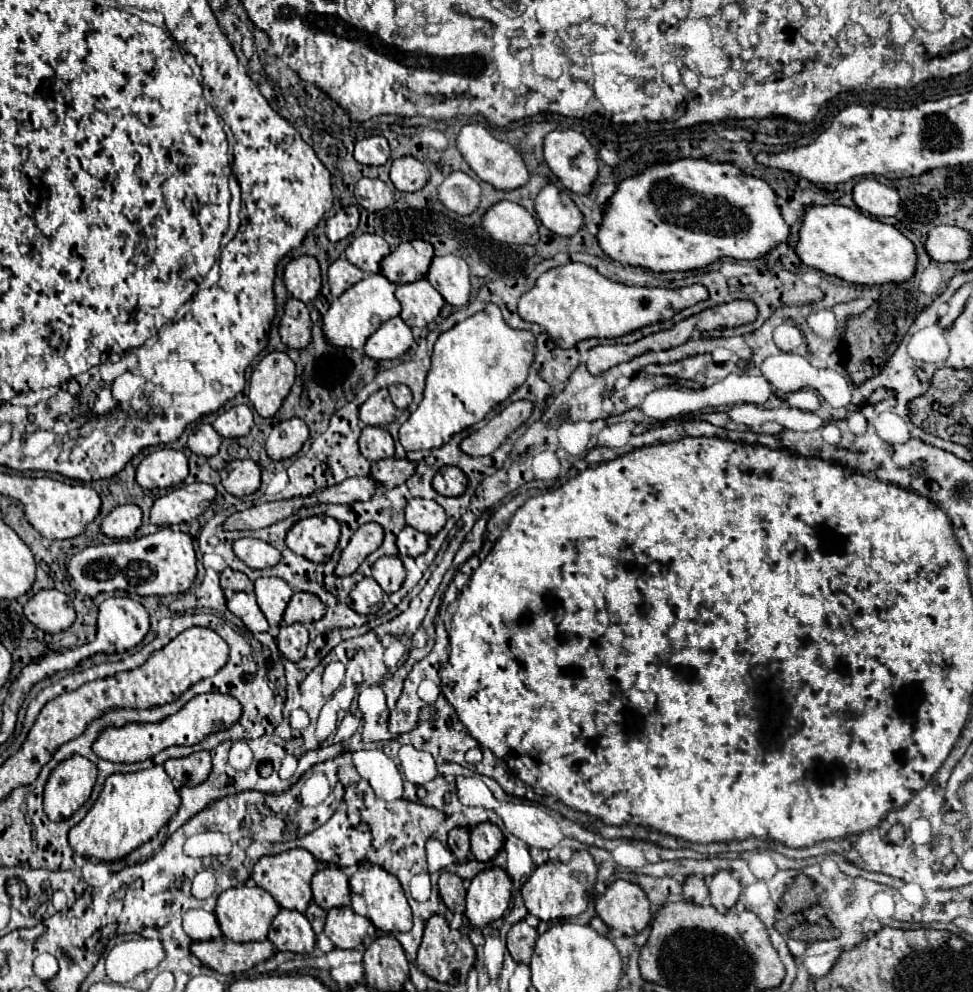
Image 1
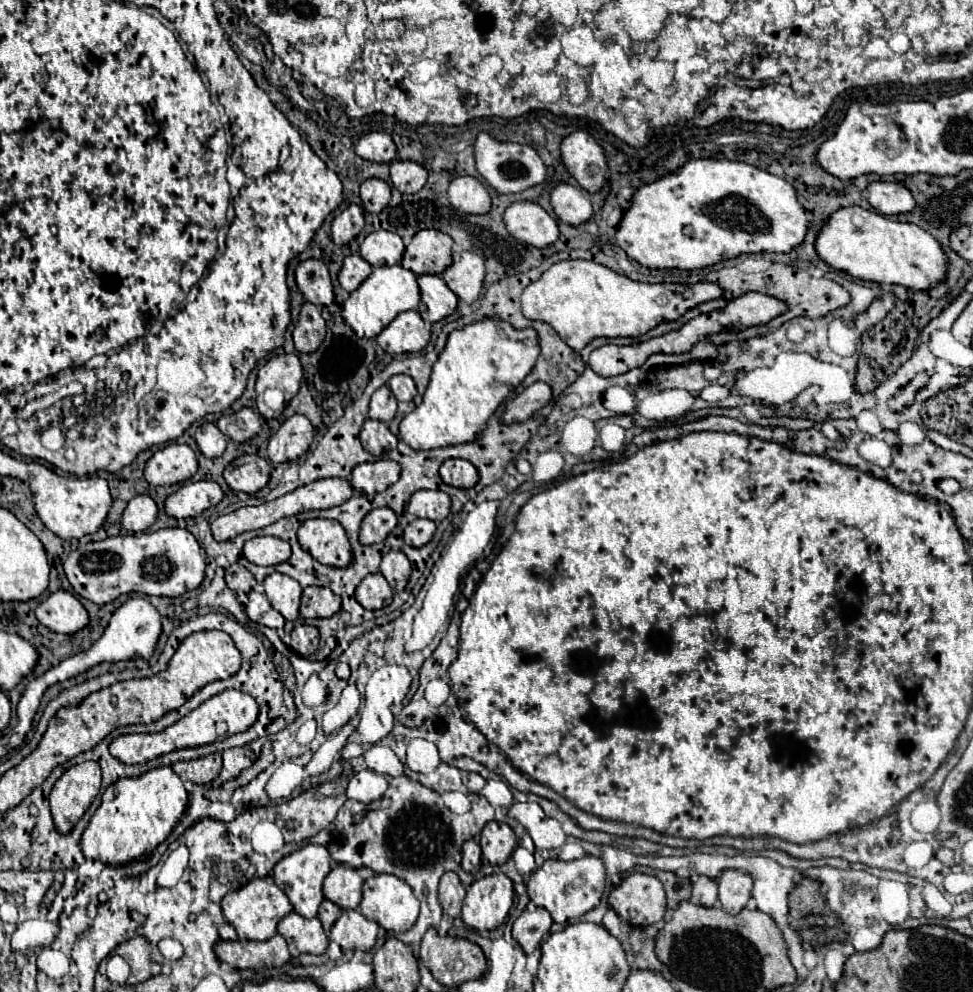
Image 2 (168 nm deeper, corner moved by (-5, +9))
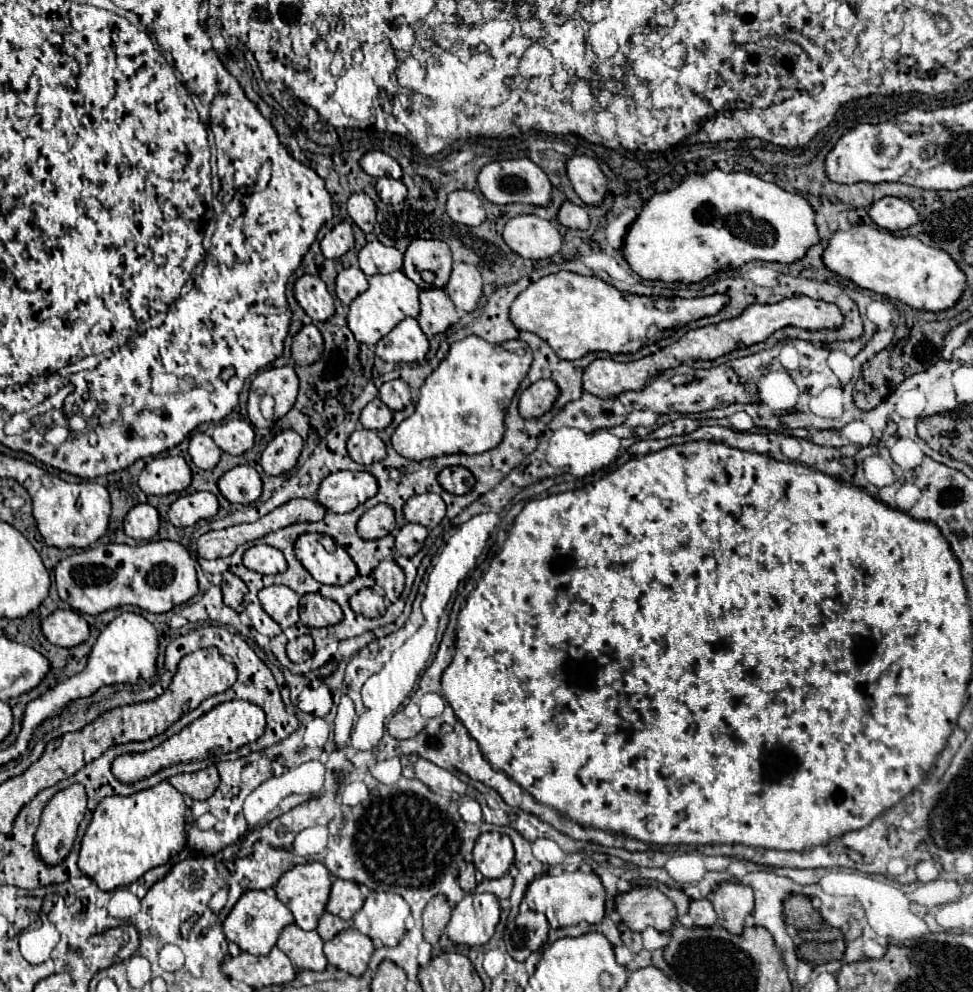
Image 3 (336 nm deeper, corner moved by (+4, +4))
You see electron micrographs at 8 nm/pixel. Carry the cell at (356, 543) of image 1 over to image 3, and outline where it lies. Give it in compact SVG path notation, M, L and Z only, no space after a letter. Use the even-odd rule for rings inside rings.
M376 505L372 507L370 511L366 511L362 515L362 519L358 521L356 529L358 529L358 535L366 541L374 541L374 539L380 539L380 537L386 537L392 529L394 529L396 521L394 521L394 511L390 505Z

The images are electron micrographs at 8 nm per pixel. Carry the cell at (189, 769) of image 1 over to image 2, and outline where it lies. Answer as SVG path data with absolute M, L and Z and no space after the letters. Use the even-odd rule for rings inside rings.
M209 754L205 758L197 758L189 762L177 762L171 768L177 772L181 780L189 780L193 784L209 784L219 776L223 762L221 762L221 754Z

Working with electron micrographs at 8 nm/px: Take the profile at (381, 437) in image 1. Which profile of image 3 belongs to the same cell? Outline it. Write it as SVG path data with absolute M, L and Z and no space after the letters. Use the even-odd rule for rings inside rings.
M356 429L348 439L348 453L356 463L370 465L374 461L384 459L386 445L376 435L376 431L370 429Z

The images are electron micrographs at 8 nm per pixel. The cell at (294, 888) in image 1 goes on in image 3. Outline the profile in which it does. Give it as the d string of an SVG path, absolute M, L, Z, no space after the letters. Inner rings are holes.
M312 861L312 863L302 863L302 865L296 865L292 869L288 869L274 885L274 893L276 897L292 911L294 919L296 919L296 925L304 931L310 931L310 929L316 929L316 923L318 923L318 917L324 913L324 907L326 907L326 901L328 901L328 893L330 893L330 873L328 869L318 863L318 861Z

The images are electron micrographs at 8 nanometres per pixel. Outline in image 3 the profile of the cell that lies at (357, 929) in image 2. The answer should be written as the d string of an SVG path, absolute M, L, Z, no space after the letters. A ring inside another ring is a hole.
M348 927L324 943L324 955L330 965L352 975L362 975L374 945L368 935L362 935L354 927Z

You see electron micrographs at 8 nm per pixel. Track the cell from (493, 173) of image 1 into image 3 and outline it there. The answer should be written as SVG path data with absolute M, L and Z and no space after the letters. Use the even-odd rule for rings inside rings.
M508 159L508 161L492 161L484 165L478 173L478 187L484 193L484 197L496 205L508 205L508 203L532 203L532 205L548 205L552 185L546 177L546 173L532 163L530 159Z

